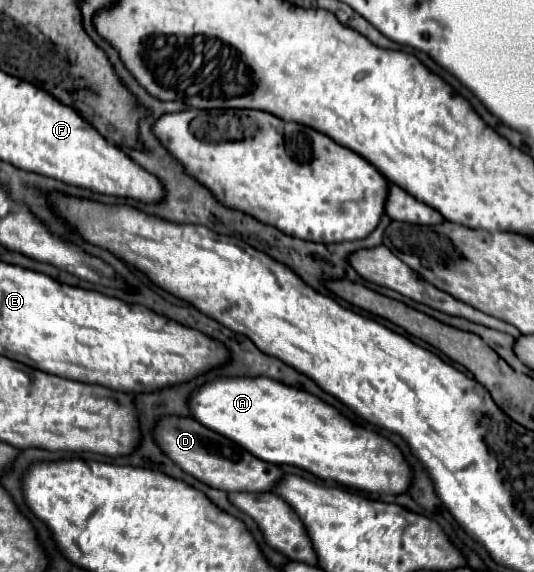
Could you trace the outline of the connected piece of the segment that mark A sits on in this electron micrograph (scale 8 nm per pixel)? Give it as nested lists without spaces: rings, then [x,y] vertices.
[[[217,377],[215,381],[205,383],[191,395],[191,411],[193,417],[201,421],[201,425],[229,437],[231,441],[237,441],[251,455],[267,463],[295,465],[299,469],[313,473],[319,479],[331,479],[345,487],[353,487],[369,493],[401,495],[409,491],[411,487],[409,483],[413,481],[411,467],[407,465],[399,447],[395,447],[389,439],[385,439],[383,435],[379,435],[369,427],[355,425],[353,421],[349,421],[345,415],[341,415],[335,407],[327,405],[319,397],[267,377],[255,377],[255,379]]]

